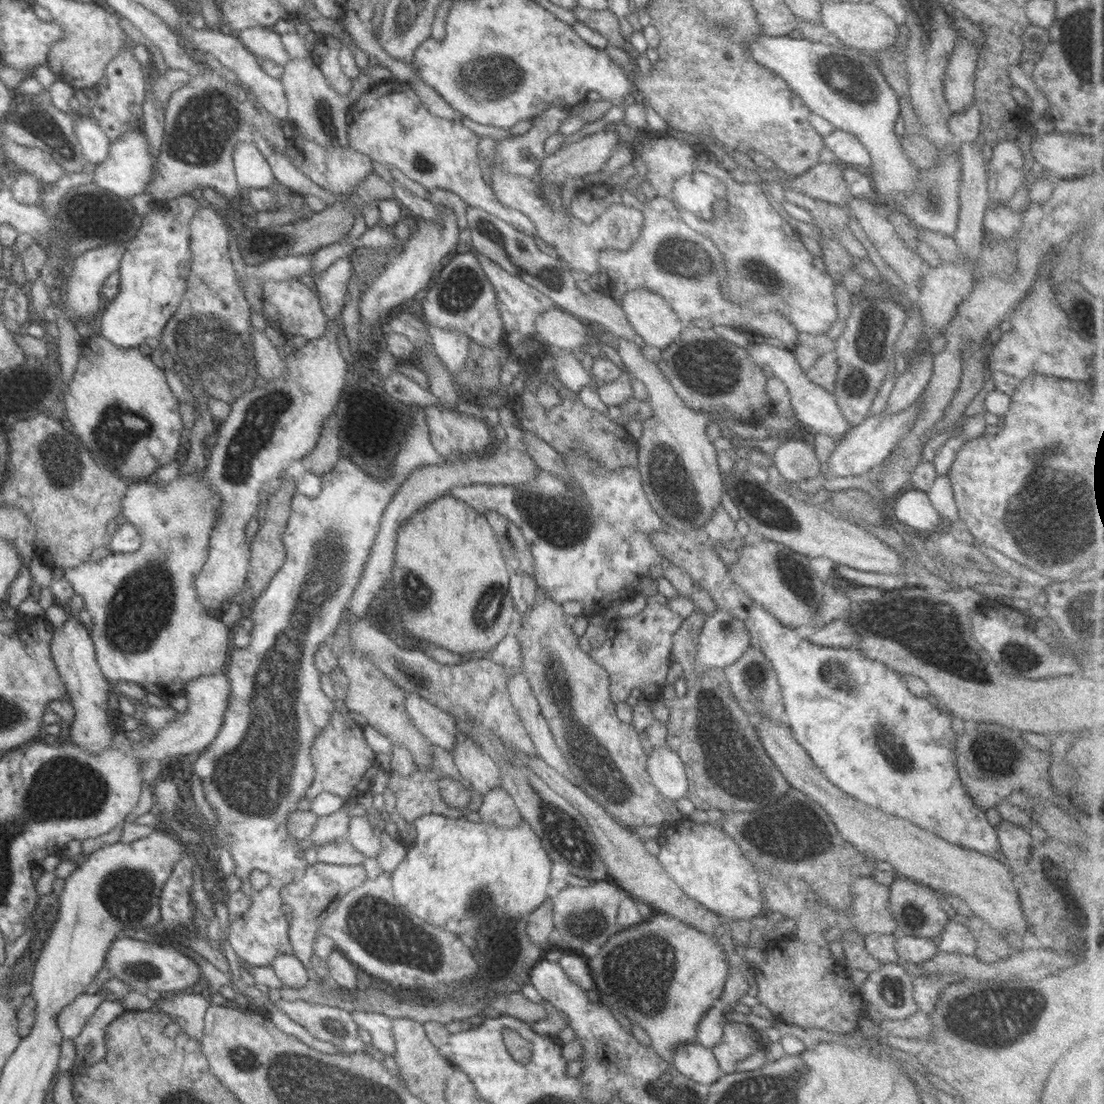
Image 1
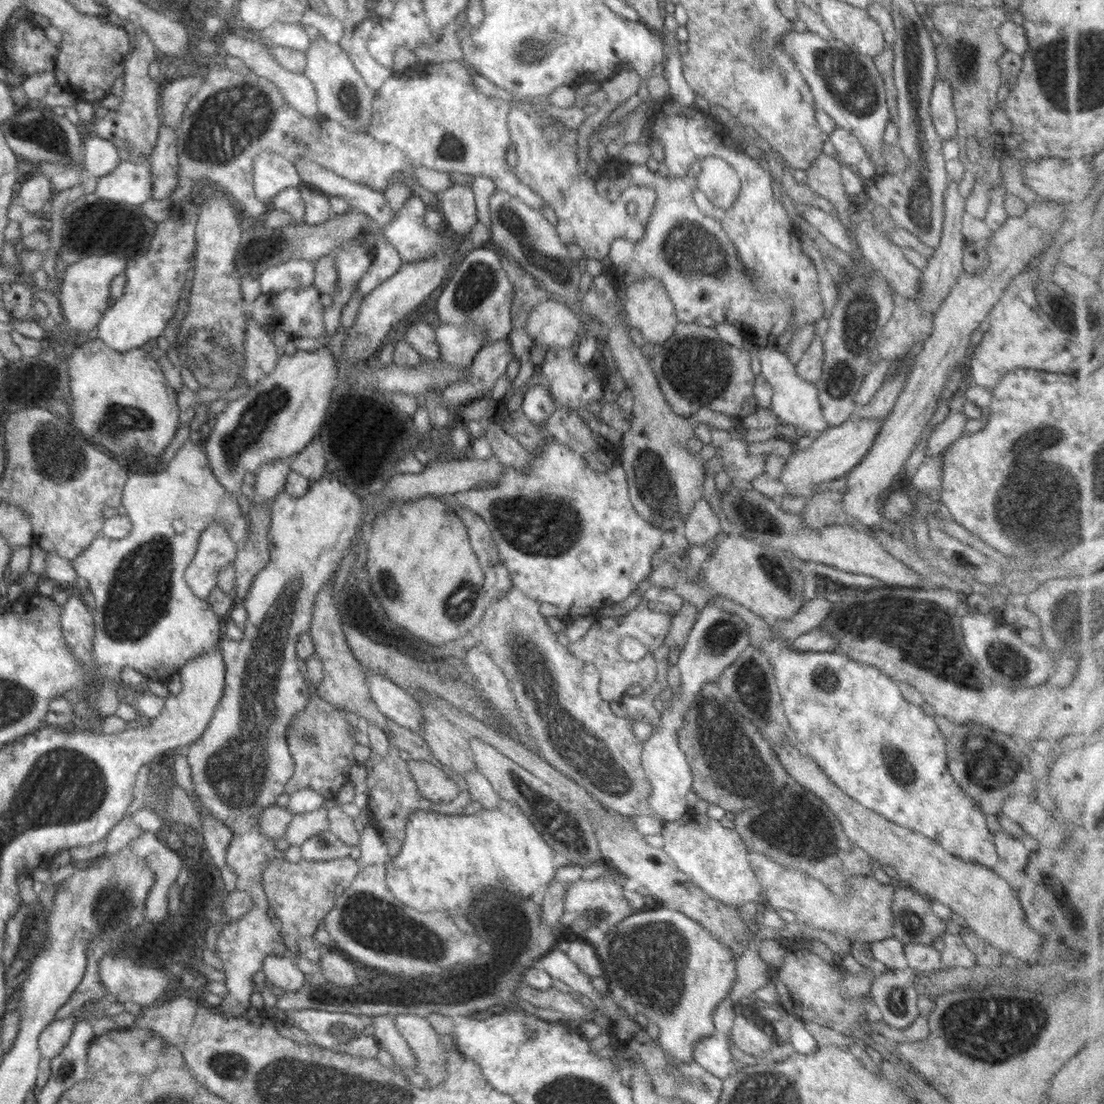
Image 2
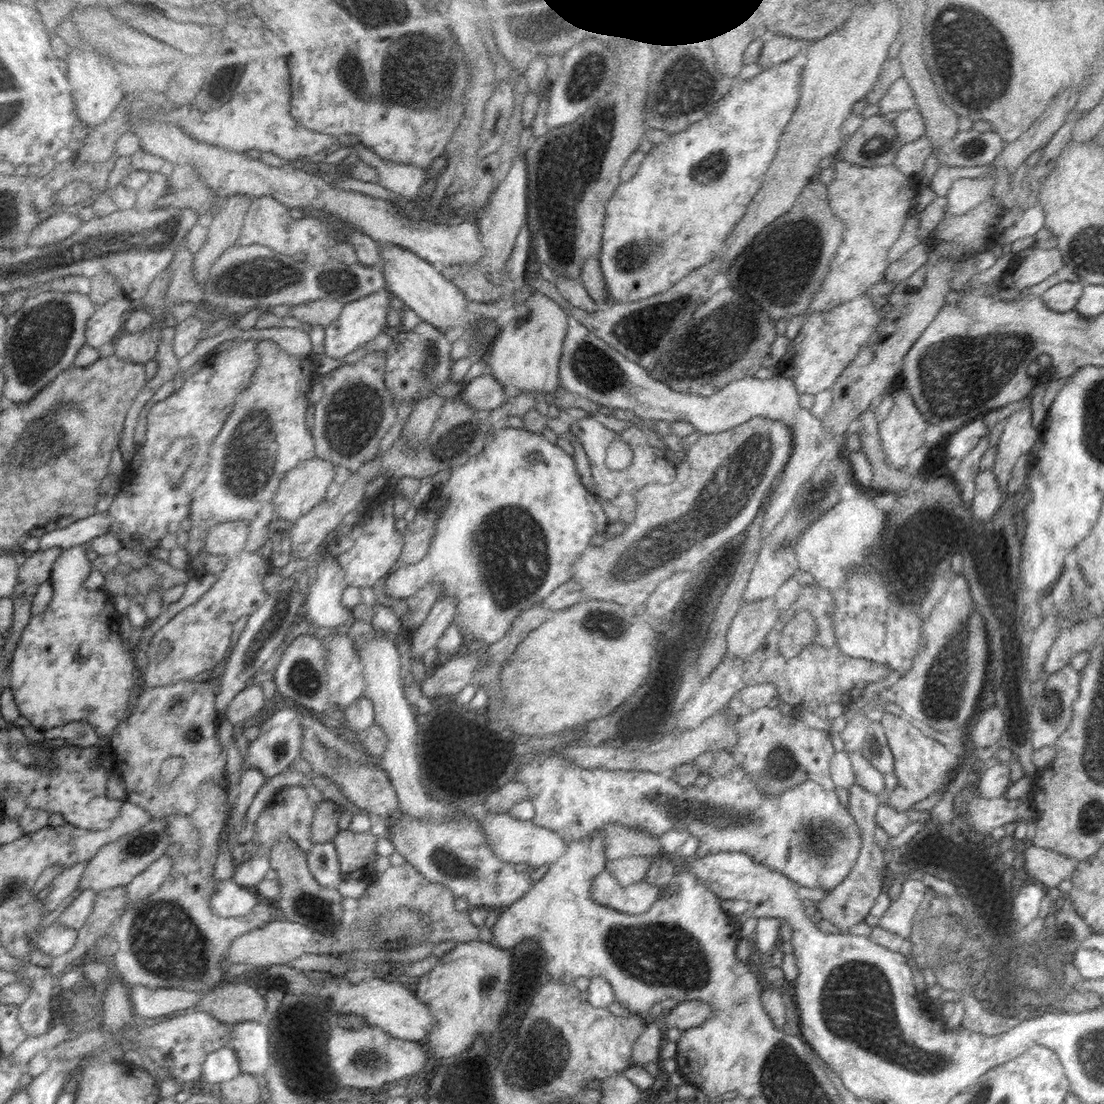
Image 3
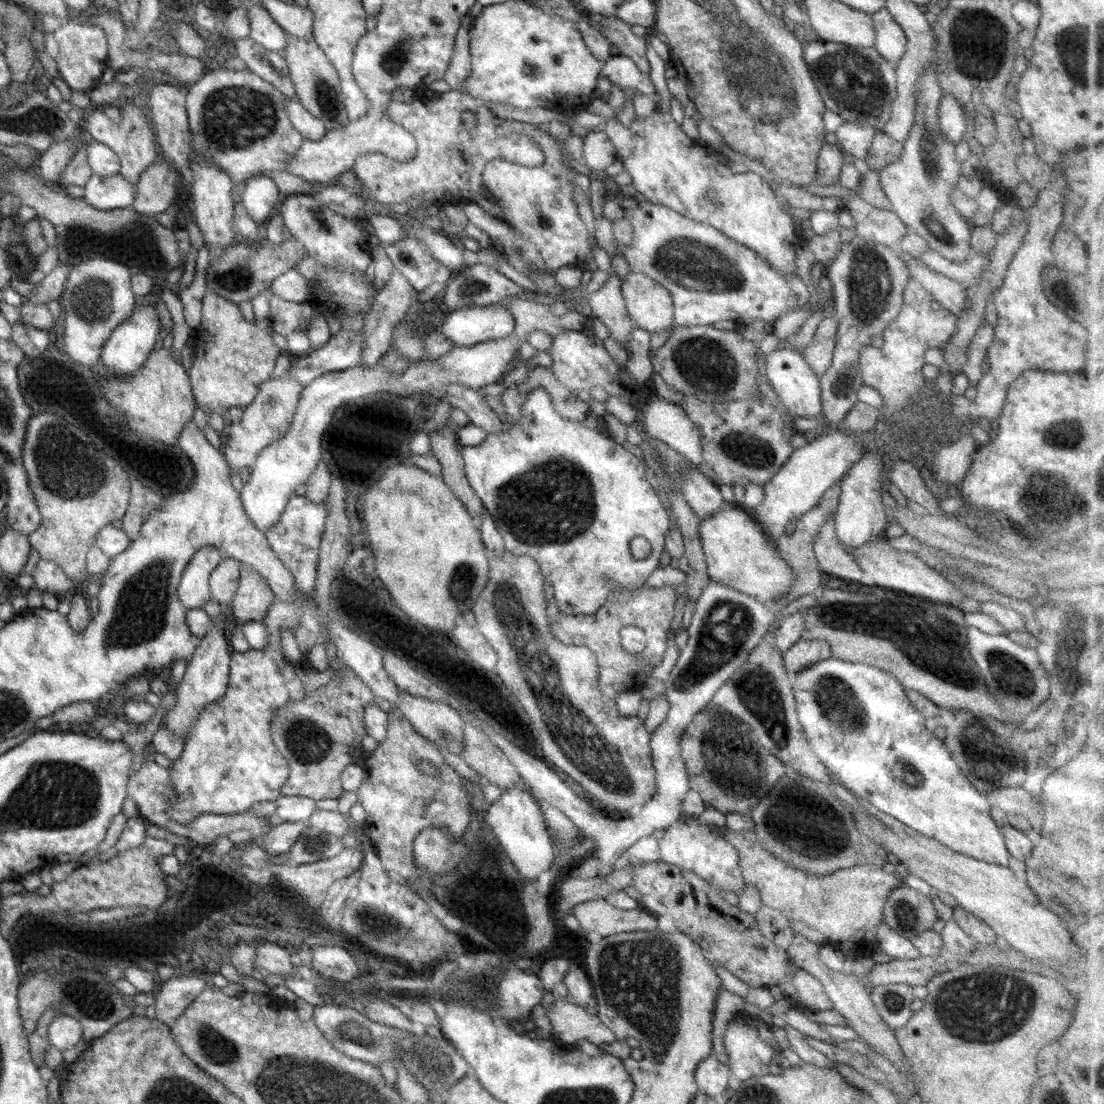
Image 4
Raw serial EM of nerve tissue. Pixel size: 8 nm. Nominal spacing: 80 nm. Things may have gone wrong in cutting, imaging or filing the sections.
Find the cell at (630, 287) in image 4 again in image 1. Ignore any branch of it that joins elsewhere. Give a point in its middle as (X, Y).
(656, 323)

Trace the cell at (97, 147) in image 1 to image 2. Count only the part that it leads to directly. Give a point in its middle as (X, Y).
(101, 159)

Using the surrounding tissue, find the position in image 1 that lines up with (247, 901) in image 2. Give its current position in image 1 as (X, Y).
(257, 898)

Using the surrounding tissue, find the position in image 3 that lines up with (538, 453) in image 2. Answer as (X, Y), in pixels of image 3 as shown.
(446, 569)

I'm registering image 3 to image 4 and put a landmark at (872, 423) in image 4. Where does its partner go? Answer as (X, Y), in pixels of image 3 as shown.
(375, 249)

